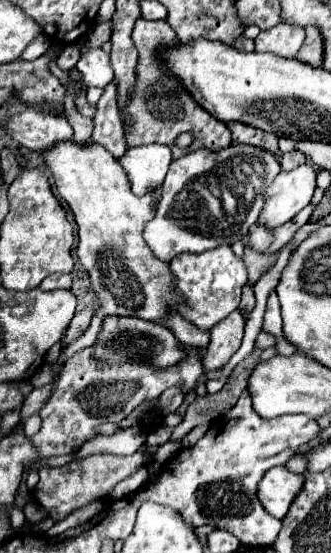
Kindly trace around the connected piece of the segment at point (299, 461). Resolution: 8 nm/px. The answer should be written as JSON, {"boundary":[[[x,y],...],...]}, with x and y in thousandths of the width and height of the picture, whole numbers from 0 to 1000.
{"boundary":[[[937,812],[937,816],[924,816],[924,819],[906,819],[906,823],[888,823],[888,830],[864,837],[864,844],[870,844],[876,852],[918,855],[918,852],[924,852],[924,837],[931,837],[931,823],[937,823],[943,816],[949,816],[949,812]]]}

